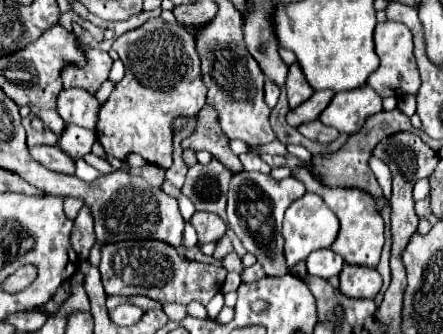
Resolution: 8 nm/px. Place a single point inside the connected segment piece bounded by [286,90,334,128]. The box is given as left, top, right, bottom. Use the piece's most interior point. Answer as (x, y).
(311, 109)

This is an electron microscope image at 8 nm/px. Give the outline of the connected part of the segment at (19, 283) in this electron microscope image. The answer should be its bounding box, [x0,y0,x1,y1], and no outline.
[4,266,36,292]

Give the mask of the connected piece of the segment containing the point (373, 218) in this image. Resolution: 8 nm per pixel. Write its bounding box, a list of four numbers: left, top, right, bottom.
[293,167,384,266]

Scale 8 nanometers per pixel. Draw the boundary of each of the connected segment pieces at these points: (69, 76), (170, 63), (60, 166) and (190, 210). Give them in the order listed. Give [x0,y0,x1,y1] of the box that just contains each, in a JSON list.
[[62,50,112,94],[96,18,206,168],[30,146,74,174],[164,182,194,220]]

